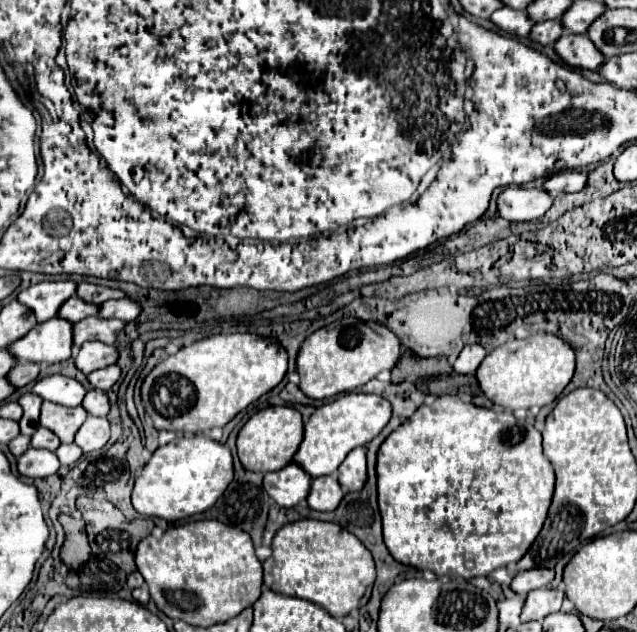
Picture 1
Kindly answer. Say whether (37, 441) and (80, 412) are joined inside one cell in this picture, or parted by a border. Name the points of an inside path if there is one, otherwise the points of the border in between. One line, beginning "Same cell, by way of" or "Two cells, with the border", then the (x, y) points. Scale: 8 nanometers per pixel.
Two cells, with the border (39, 426), (47, 427), (48, 429), (50, 429), (50, 431), (53, 431), (59, 437), (61, 444)

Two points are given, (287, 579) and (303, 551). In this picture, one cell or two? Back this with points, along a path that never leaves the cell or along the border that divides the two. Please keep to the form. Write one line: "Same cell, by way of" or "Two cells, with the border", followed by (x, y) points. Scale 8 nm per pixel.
Same cell, by way of (288, 566)

